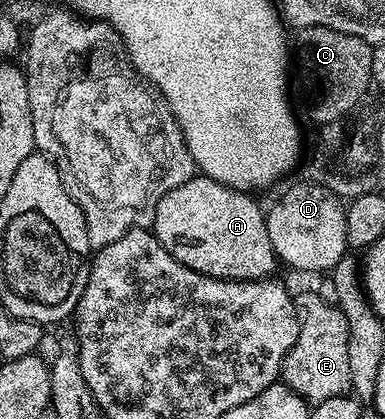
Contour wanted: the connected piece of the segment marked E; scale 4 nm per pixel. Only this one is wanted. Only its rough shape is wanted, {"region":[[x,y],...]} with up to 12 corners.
{"region":[[298,294],[297,361],[283,363],[288,387],[308,403],[351,388],[349,334],[339,308]]}

